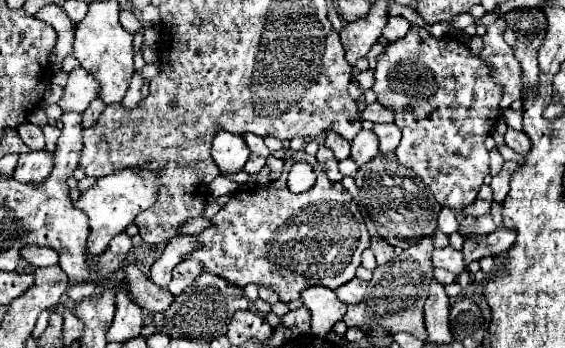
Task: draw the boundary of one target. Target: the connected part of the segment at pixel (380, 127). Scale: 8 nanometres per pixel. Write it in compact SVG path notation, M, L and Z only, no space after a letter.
M374 124L374 132L380 138L380 152L394 152L400 144L400 130L396 124Z

